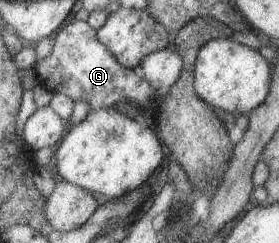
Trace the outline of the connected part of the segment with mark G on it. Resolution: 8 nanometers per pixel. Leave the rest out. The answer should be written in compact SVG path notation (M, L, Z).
M72 20L70 24L66 24L62 30L58 30L58 34L54 36L54 45L50 56L38 60L33 65L35 74L42 85L50 93L62 94L72 101L79 99L87 100L92 109L100 109L101 107L113 106L115 102L123 100L134 107L137 107L141 112L150 118L148 123L151 124L151 119L155 115L158 107L158 102L154 100L155 91L142 79L137 70L126 69L112 57L112 54L100 45L100 42L95 38L95 31L88 26L87 22Z

